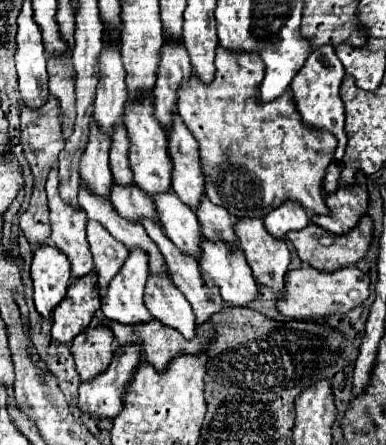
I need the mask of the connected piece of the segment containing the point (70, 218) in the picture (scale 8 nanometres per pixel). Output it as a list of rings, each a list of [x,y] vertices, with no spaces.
[[[57,167],[51,169],[47,177],[47,197],[51,211],[51,243],[61,249],[71,263],[71,279],[83,277],[93,271],[91,251],[87,249],[85,225],[87,215],[81,207],[69,205],[59,197],[59,177]]]

